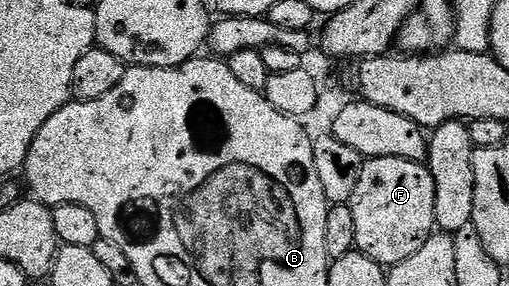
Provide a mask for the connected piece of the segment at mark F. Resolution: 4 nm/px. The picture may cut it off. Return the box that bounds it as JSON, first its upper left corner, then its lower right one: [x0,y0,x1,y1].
[349,160,436,266]

